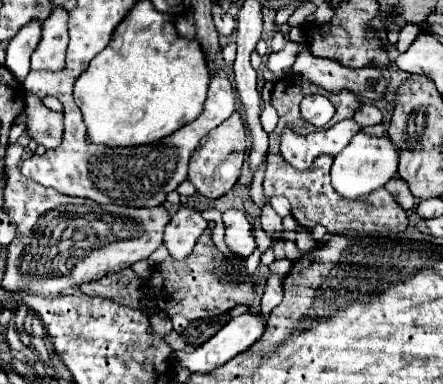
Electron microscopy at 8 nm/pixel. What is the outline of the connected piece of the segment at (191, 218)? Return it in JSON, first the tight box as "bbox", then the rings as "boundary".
{"bbox":[163,207,207,259],"boundary":[[[181,207],[165,227],[163,245],[167,247],[171,257],[185,259],[193,251],[197,239],[205,229],[207,221],[195,209]]]}

